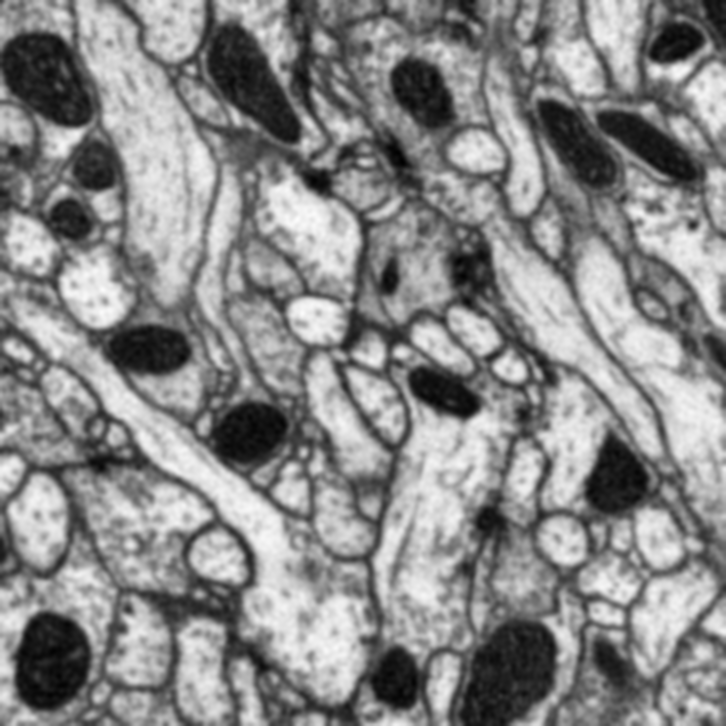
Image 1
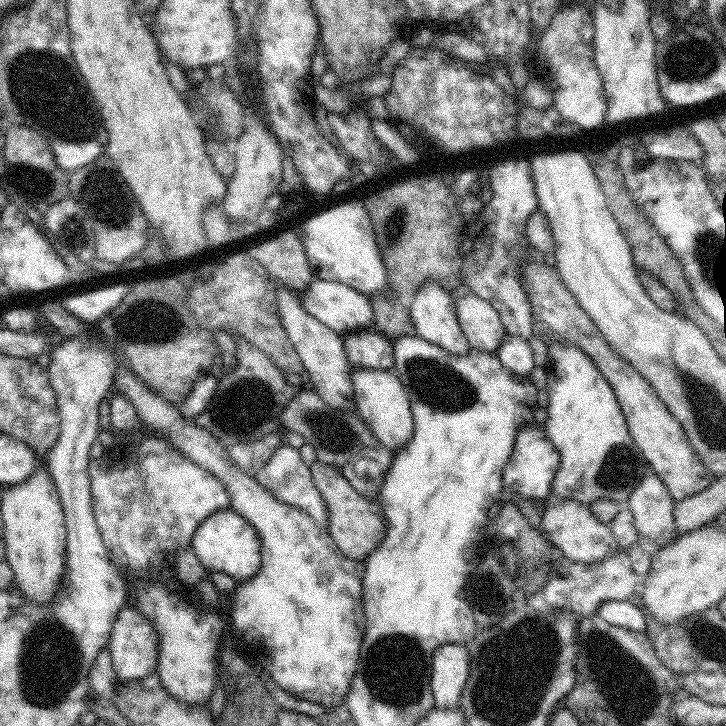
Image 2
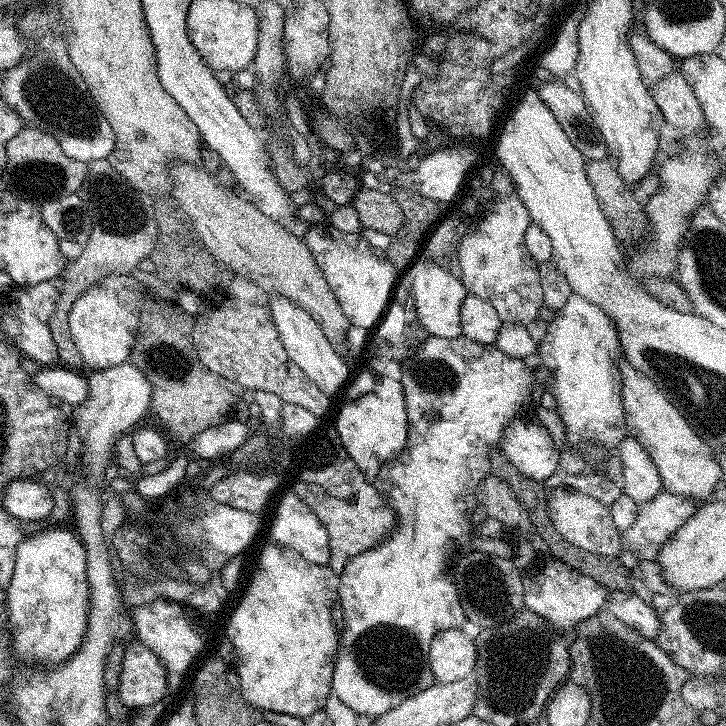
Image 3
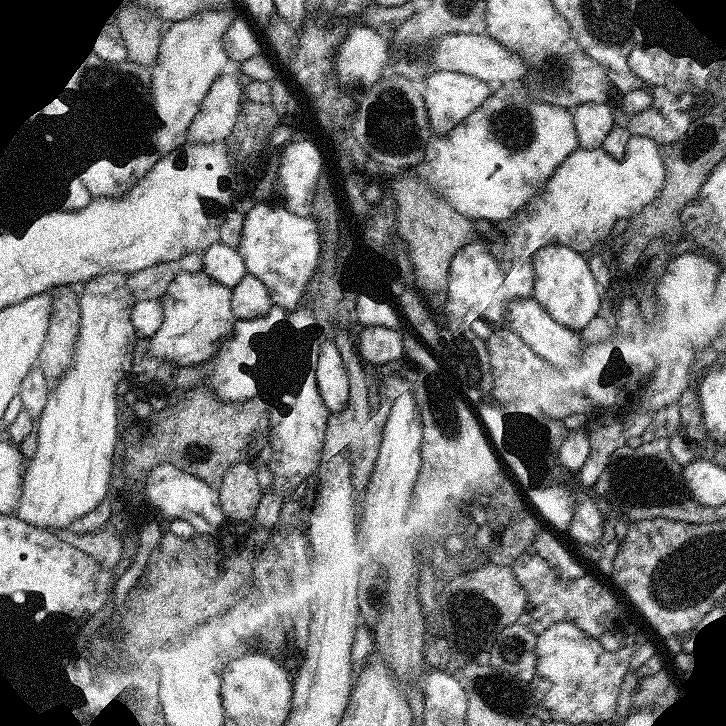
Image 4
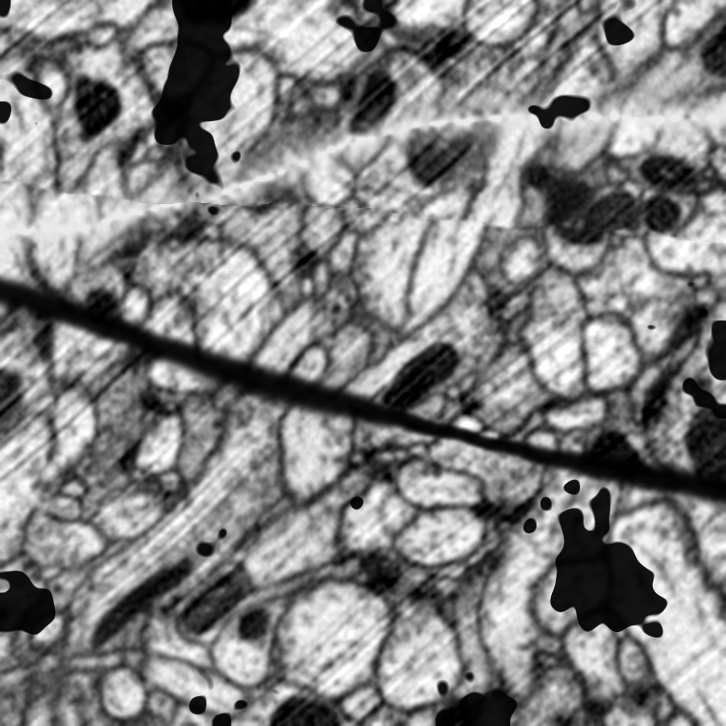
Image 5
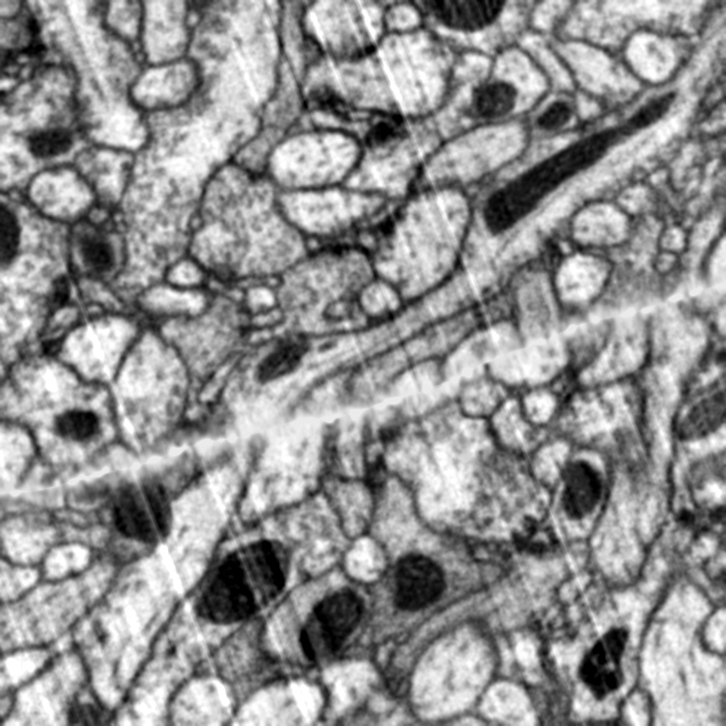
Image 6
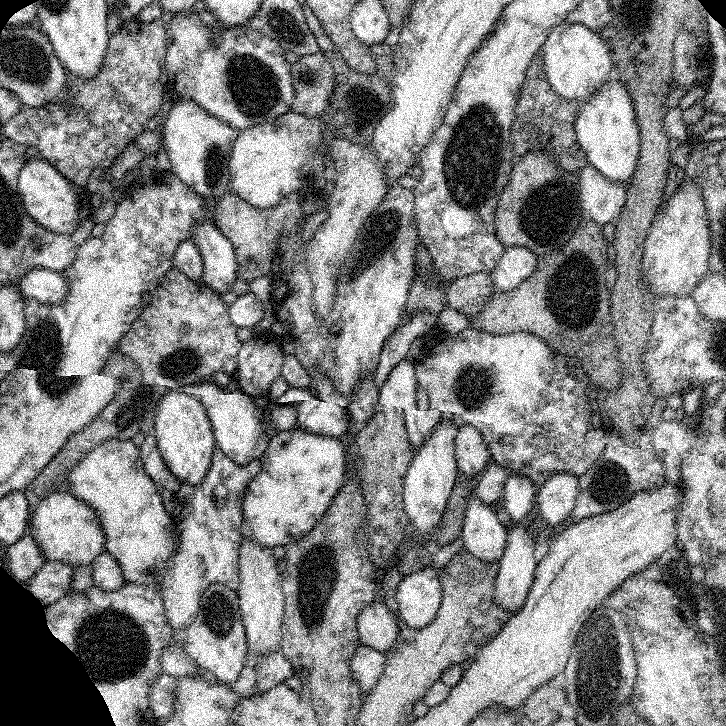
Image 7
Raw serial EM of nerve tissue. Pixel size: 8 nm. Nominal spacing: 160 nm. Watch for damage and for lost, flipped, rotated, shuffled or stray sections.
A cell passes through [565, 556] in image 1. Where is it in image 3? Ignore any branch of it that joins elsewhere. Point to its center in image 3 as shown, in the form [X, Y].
[582, 520]

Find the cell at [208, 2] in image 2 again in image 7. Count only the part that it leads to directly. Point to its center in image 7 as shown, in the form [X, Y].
[578, 62]

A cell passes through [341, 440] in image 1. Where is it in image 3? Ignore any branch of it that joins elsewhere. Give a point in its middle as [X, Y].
[307, 346]

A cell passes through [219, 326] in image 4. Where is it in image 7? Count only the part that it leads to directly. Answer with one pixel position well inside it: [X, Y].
[489, 490]

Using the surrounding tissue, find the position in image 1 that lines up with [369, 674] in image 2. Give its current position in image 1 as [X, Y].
[370, 680]

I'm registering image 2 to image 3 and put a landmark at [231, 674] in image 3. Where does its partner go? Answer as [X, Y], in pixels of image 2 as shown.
[252, 668]

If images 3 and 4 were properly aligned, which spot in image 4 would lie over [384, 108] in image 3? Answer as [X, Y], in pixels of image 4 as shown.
[163, 582]

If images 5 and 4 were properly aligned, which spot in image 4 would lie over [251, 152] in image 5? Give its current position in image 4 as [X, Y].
[104, 465]

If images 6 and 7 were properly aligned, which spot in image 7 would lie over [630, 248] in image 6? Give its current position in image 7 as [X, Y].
[417, 646]

